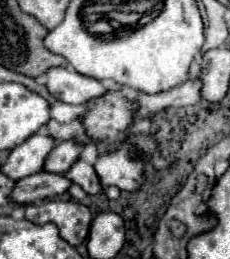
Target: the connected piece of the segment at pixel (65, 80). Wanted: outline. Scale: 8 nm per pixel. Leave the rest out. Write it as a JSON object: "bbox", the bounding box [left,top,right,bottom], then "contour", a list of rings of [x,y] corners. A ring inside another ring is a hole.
{"bbox":[42,66,108,104],"contour":[[[56,66],[42,76],[48,92],[66,104],[84,104],[90,98],[102,96],[108,88],[90,76],[78,74],[72,68]]]}

